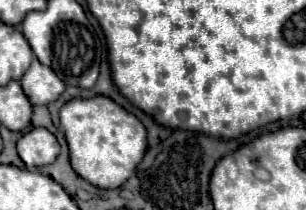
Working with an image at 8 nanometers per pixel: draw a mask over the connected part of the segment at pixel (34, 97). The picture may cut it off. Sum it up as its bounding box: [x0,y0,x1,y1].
[20,59,66,105]

